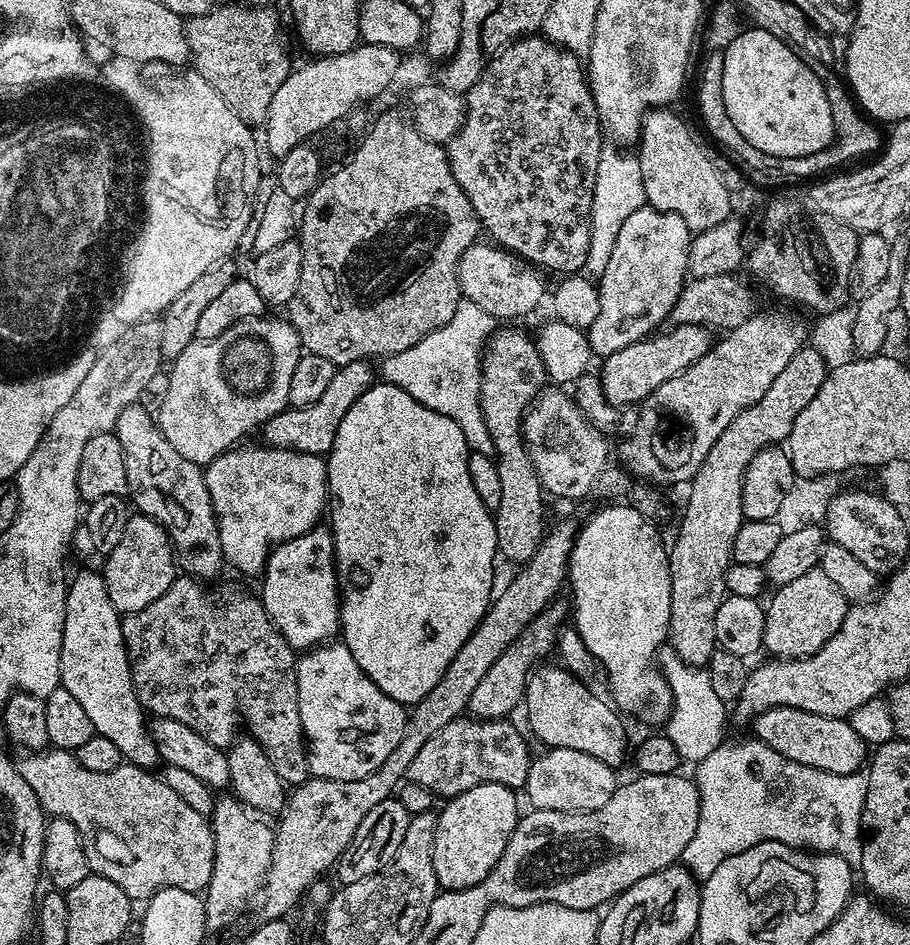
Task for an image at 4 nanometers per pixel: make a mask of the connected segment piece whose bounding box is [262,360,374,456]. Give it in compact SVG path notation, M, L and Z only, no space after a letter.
M366 360L341 363L327 389L318 397L318 402L310 402L310 406L301 408L289 406L262 425L263 443L270 448L289 448L315 456L327 454L334 446L334 434L338 434L338 426L342 426L342 418L346 418L346 410L350 410L350 406L354 406L354 402L358 402L358 398L362 398L362 394L372 387L372 366Z

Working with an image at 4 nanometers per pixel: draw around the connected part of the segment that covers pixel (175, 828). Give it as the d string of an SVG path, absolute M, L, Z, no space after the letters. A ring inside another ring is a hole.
M62 748L36 750L21 756L24 757L17 759L15 765L18 774L26 778L28 792L36 795L37 802L48 811L49 817L70 818L70 822L78 826L89 869L95 875L110 878L110 882L122 886L134 902L147 902L163 888L197 894L207 889L214 870L214 834L209 817L198 814L159 775L127 762L120 764L118 770L110 770L110 774L98 774L95 770L86 770L75 754Z

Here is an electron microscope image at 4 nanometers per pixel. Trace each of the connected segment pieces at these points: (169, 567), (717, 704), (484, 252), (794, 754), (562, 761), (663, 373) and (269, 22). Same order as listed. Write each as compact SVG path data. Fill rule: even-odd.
M134 528L130 532L122 530L122 536L118 546L103 561L105 564L102 575L106 582L106 591L110 594L110 602L117 612L127 614L150 606L154 598L162 598L162 594L166 594L166 590L170 590L170 586L176 581L178 569L172 550L158 550L156 544L148 542L150 534L138 534Z
M670 646L660 649L658 667L664 673L672 691L672 714L666 725L666 735L670 738L670 742L674 742L681 761L699 762L706 759L710 754L714 754L714 750L718 750L718 746L726 740L724 736L725 700L718 698L717 692L714 691L712 677L704 668L695 668L682 662L682 658L678 658L678 654Z
M471 244L460 260L458 275L463 295L482 306L482 310L496 317L497 321L519 321L516 320L519 316L524 316L539 306L540 299L544 296L544 280L540 277L543 275L531 263L521 263L513 253L488 244Z
M778 706L755 717L755 724L755 739L770 746L770 750L778 750L782 758L790 758L790 762L816 767L830 774L859 773L870 756L869 745L865 744L862 738L858 738L858 734L854 734L854 726L850 726L844 718L830 718L822 714L810 714L806 710Z
M548 748L541 756L537 755L530 766L526 791L532 808L554 810L555 812L593 812L616 793L617 773L606 762L582 754L582 750Z
M680 324L670 330L668 334L660 332L654 337L644 337L601 361L600 385L612 406L623 408L628 404L634 406L643 403L658 386L662 386L662 383L668 382L702 358L714 343L711 331L700 324Z
M221 3L204 16L193 16L185 23L188 54L194 71L222 97L230 97L234 114L249 126L263 125L278 86L286 82L290 65L280 33L280 20L272 8L251 8L248 4ZM227 76L232 76L232 88Z

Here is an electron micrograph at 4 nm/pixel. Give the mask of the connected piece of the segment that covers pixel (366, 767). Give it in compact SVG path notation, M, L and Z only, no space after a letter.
M328 642L305 651L296 662L298 710L308 750L308 771L313 777L357 780L376 772L404 736L409 717L405 705L382 694L354 662L343 642Z

